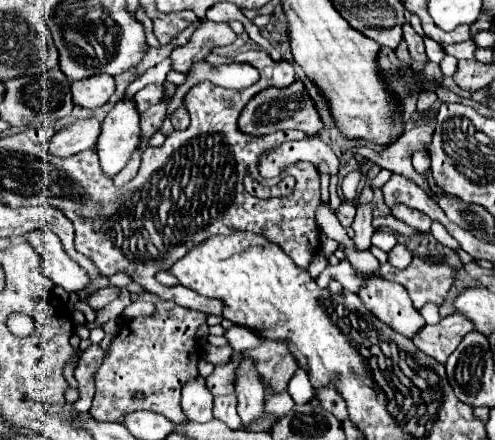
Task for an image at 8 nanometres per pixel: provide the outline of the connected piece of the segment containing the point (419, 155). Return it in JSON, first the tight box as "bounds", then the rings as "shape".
{"bounds":[412,151,430,178],"shape":[[[416,151],[412,156],[412,165],[423,177],[427,178],[430,169],[430,157],[427,151]]]}

